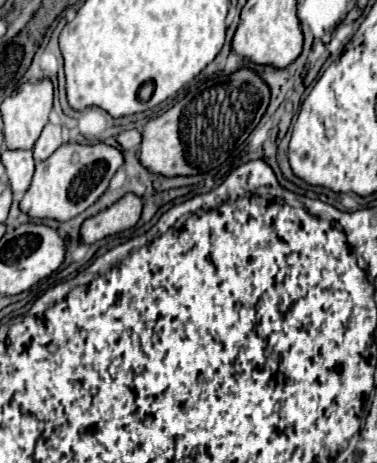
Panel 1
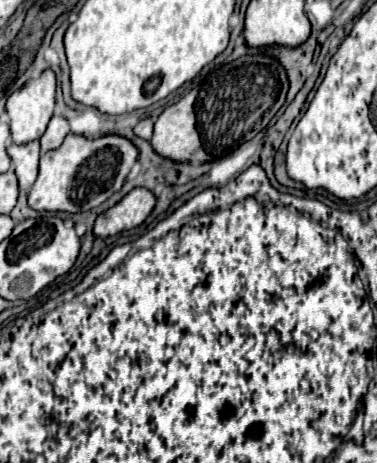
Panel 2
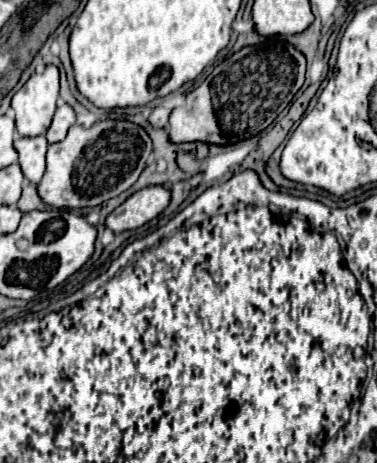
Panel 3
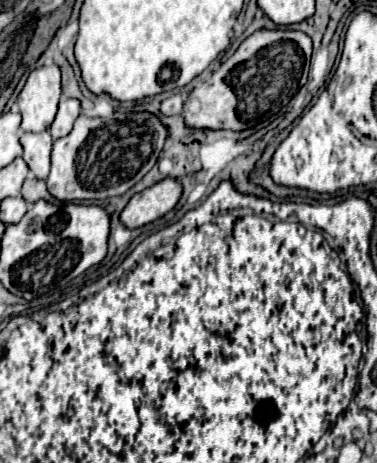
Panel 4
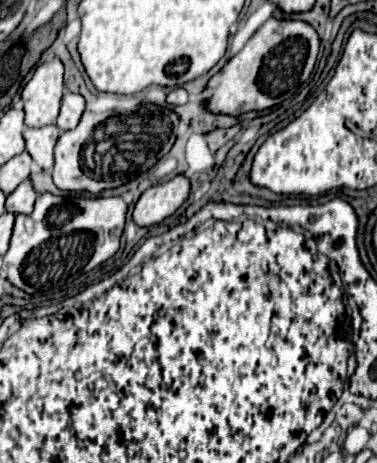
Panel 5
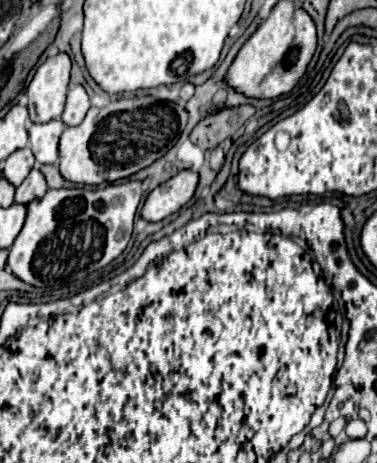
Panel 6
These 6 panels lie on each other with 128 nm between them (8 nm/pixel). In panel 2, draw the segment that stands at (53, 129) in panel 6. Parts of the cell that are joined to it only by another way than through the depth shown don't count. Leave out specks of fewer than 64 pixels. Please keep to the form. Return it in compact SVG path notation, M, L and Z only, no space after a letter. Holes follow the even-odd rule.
M28 142L28 144L10 144L8 154L14 164L14 172L18 176L18 184L22 192L30 192L32 184L38 176L38 154L40 154L40 142Z

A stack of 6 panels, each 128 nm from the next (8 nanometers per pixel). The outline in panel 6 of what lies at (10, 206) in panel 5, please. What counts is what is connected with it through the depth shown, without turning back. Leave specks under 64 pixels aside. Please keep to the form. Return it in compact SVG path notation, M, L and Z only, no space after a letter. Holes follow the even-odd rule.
M32 168L32 172L26 176L26 180L16 188L16 202L18 204L28 204L36 198L42 198L48 190L48 184L46 184L46 178L44 174L40 172L40 168Z

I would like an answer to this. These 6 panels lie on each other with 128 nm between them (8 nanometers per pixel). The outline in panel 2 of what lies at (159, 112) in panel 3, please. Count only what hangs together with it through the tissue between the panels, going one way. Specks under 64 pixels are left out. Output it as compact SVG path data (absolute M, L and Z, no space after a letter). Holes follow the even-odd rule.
M148 116L148 118L140 120L140 122L134 126L134 132L136 132L136 136L150 140L150 138L152 138L152 128L154 128L154 118Z

